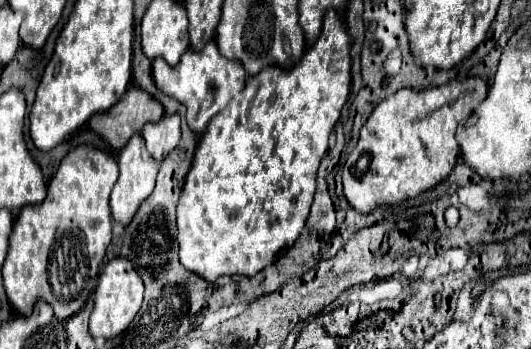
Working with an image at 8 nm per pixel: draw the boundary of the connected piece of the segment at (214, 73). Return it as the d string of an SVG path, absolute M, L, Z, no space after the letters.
M215 41L207 43L207 47L203 51L187 49L183 53L183 59L179 61L179 67L171 67L163 59L153 59L155 85L163 93L167 93L169 97L177 99L179 103L183 103L187 107L187 125L195 133L203 133L207 129L207 123L211 121L211 117L243 89L245 77L247 77L247 73L243 69L243 65L237 61L225 59L219 53Z

